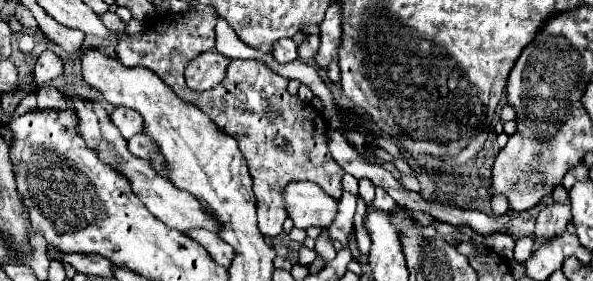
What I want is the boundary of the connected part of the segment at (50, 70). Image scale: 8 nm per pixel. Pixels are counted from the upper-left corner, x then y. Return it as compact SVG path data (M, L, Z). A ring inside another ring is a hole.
M44 50L38 58L36 58L36 66L34 66L34 84L42 86L46 84L48 80L54 80L54 78L60 78L64 74L64 64L62 60L50 52L50 50Z

